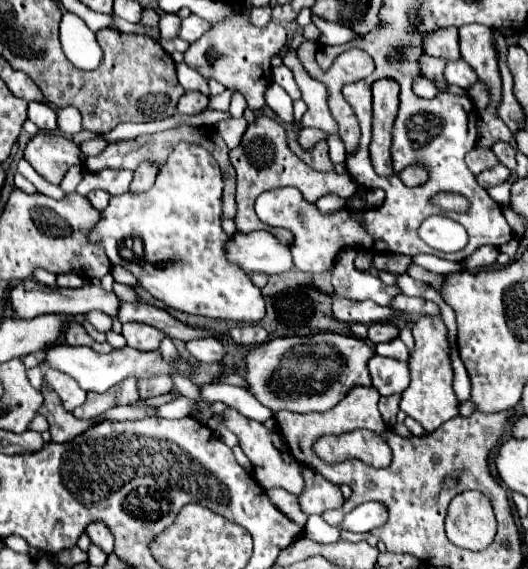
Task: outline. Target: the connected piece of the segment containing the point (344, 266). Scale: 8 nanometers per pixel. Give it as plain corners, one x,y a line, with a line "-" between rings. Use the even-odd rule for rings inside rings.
343,248
333,268
333,288
337,296
349,300
373,300
379,306
389,306
395,296
401,294
399,286
387,286
377,276
359,272
353,266
355,248

